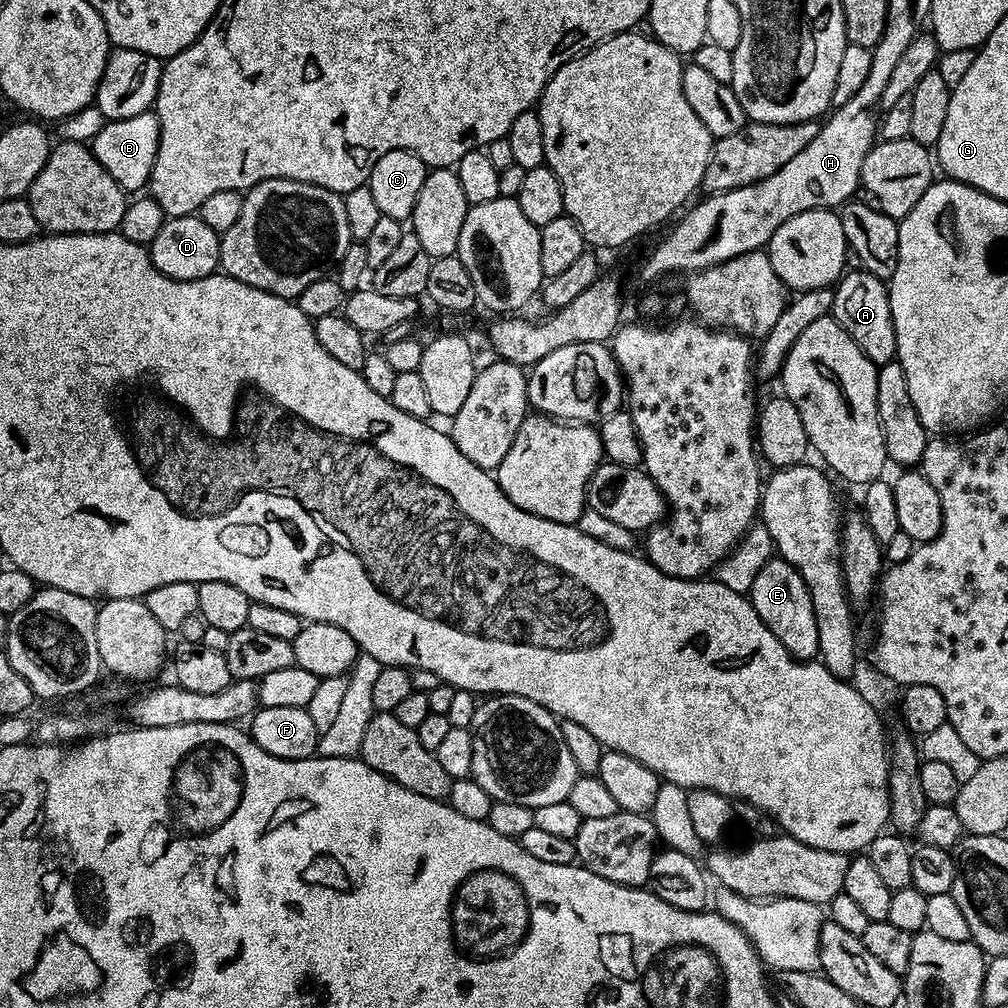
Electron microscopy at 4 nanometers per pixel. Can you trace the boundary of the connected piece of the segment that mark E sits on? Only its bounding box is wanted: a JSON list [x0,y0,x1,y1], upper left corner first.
[750,558,820,661]

